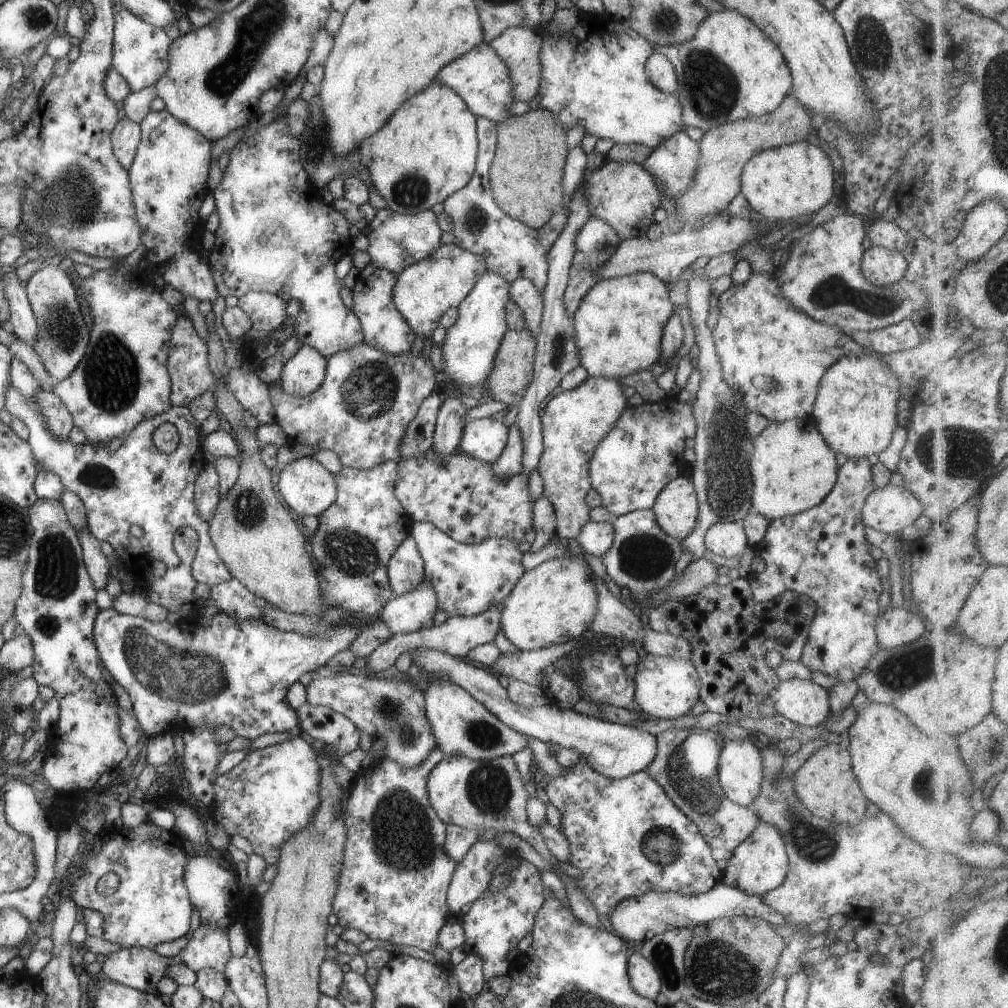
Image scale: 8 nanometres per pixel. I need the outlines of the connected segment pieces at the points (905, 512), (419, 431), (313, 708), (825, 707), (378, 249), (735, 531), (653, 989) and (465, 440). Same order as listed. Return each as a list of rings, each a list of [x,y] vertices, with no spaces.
[[[888,483],[880,490],[874,489],[866,499],[862,509],[862,522],[864,526],[872,527],[884,534],[913,533],[919,530],[923,524],[923,511],[925,506],[915,494],[912,494],[904,486],[894,486]]]
[[[438,390],[422,402],[406,430],[405,441],[400,449],[401,458],[412,454],[426,454],[433,446],[436,421],[445,397],[441,390]]]
[[[304,702],[296,710],[299,718],[299,730],[332,749],[337,758],[356,750],[360,746],[360,731],[343,714],[334,712],[324,705],[311,705]]]
[[[811,680],[780,681],[770,696],[778,713],[805,727],[820,727],[831,713],[827,689]]]
[[[388,207],[377,210],[376,216],[368,223],[370,232],[367,234],[369,240],[367,252],[370,255],[372,264],[377,269],[390,270],[390,272],[397,275],[407,266],[433,255],[434,251],[443,245],[440,240],[443,231],[440,229],[436,217],[437,214],[433,209],[428,209],[414,215],[398,214],[397,212],[391,211]]]
[[[741,520],[717,522],[705,534],[704,550],[721,557],[741,556],[749,545]]]
[[[636,951],[628,959],[630,986],[636,994],[655,1000],[661,988],[661,978],[651,962]]]
[[[483,417],[467,421],[458,450],[482,462],[493,463],[504,452],[508,437],[509,420]]]

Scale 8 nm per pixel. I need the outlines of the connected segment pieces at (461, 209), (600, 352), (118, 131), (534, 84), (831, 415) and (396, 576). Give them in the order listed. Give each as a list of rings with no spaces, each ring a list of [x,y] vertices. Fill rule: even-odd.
[[[484,117],[477,118],[477,132],[479,145],[472,178],[466,186],[442,202],[442,209],[454,222],[451,232],[455,237],[455,243],[464,250],[469,250],[471,253],[486,258],[487,270],[502,275],[509,283],[517,278],[528,278],[534,282],[534,286],[540,290],[540,294],[543,294],[549,269],[546,254],[549,253],[554,241],[566,228],[568,222],[567,203],[584,178],[584,171],[588,166],[588,154],[584,152],[582,142],[570,148],[562,177],[564,203],[559,209],[556,209],[556,212],[552,214],[544,226],[533,229],[516,219],[510,218],[494,200],[489,169],[497,146],[497,122]]]
[[[638,272],[601,279],[586,292],[573,317],[574,338],[581,358],[580,365],[588,371],[589,376],[619,379],[649,369],[653,363],[658,363],[663,328],[672,313],[676,312],[675,305],[668,295],[670,286],[655,274]]]
[[[124,117],[111,132],[113,150],[122,166],[128,170],[134,160],[138,145],[140,144],[140,123],[130,121]]]
[[[524,26],[507,28],[498,38],[489,42],[510,70],[514,101],[531,101],[540,90],[542,42],[539,30]]]
[[[864,352],[862,355],[846,354],[834,362],[823,374],[814,406],[810,416],[814,419],[818,432],[834,452],[842,452],[848,458],[868,458],[879,454],[889,444],[896,426],[899,402],[901,400],[900,382],[892,374],[886,362],[882,362],[878,352]]]
[[[408,535],[390,557],[387,575],[393,596],[402,596],[424,582],[425,562],[412,535]]]

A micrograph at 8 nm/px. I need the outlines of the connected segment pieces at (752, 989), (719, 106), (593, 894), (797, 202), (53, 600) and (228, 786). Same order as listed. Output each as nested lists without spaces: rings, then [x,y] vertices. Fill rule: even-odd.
[[[756,917],[718,918],[695,926],[692,929],[692,942],[685,954],[685,982],[689,995],[703,1001],[735,1007],[758,998],[772,984],[778,958],[789,943],[788,939],[777,933],[776,928],[776,924]]]
[[[734,10],[709,14],[690,40],[670,46],[652,44],[652,48],[654,52],[667,56],[674,65],[679,80],[677,92],[683,106],[684,125],[697,127],[704,132],[729,121],[752,118],[773,111],[790,93],[793,85],[793,75],[774,40],[766,38],[754,22]]]
[[[582,755],[580,760],[570,767],[565,767],[564,774],[550,780],[550,783],[545,788],[548,800],[560,810],[562,815],[562,832],[570,842],[570,864],[576,866],[578,877],[575,879],[576,886],[582,890],[582,894],[592,902],[592,906],[596,908],[598,914],[607,914],[609,917],[612,910],[616,908],[616,904],[624,898],[638,897],[650,891],[672,891],[683,894],[684,896],[696,896],[700,893],[708,892],[713,886],[722,880],[723,871],[720,870],[714,858],[712,858],[712,848],[704,840],[698,826],[686,818],[686,815],[668,798],[666,791],[645,771],[634,773],[633,775],[626,776],[623,779],[615,779],[612,777],[604,776],[596,772],[587,761],[587,758]]]
[[[799,141],[755,154],[741,174],[741,193],[756,215],[768,221],[790,220],[812,215],[834,196],[834,168],[829,156],[814,144]]]
[[[36,500],[32,506],[29,508],[29,518],[30,526],[33,528],[33,540],[30,541],[29,548],[29,564],[26,565],[25,574],[23,575],[23,592],[21,593],[20,600],[17,601],[17,613],[15,614],[16,622],[19,631],[24,631],[26,634],[30,635],[32,639],[32,646],[34,646],[34,663],[33,668],[33,677],[37,679],[39,683],[44,686],[50,686],[54,690],[54,698],[58,699],[60,704],[59,719],[56,724],[58,730],[56,732],[57,744],[54,744],[48,754],[44,754],[43,757],[43,766],[39,771],[39,776],[44,779],[44,781],[52,788],[60,791],[63,795],[74,796],[80,791],[89,791],[94,788],[96,781],[106,772],[110,772],[117,766],[120,762],[128,756],[128,745],[123,741],[123,738],[120,734],[120,718],[118,718],[118,704],[116,697],[113,693],[113,689],[110,688],[110,685],[104,680],[101,667],[99,665],[99,652],[96,648],[94,642],[94,622],[98,614],[99,608],[96,607],[96,588],[94,588],[94,582],[86,570],[86,565],[83,561],[83,548],[80,544],[78,533],[74,530],[74,526],[68,522],[66,518],[66,510],[61,500]]]
[[[293,733],[290,740],[281,744],[248,751],[244,760],[214,780],[215,799],[211,817],[224,828],[228,836],[240,834],[253,846],[253,852],[264,858],[268,865],[280,860],[284,842],[310,824],[320,804],[321,753],[314,750],[304,739]]]

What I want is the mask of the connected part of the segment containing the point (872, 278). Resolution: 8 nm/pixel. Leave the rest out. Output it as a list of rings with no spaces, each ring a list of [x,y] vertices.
[[[874,246],[865,250],[861,264],[866,280],[878,286],[891,285],[901,280],[907,269],[903,253]]]

